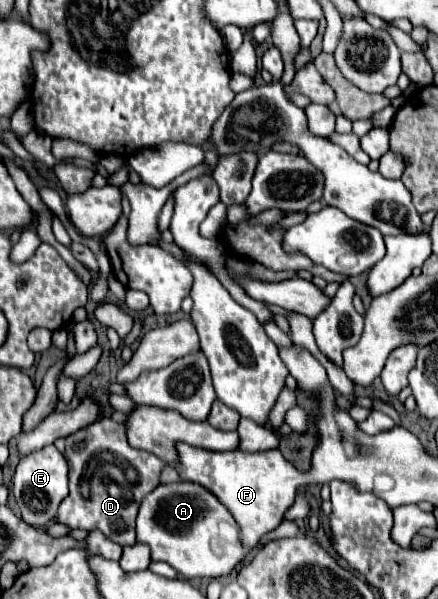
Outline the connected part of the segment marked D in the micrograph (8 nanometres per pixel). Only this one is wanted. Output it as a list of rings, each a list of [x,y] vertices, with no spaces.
[[[108,417],[88,425],[84,431],[78,431],[76,439],[58,439],[54,445],[70,465],[70,495],[62,501],[56,521],[72,529],[100,529],[120,545],[134,545],[134,517],[138,513],[138,505],[142,497],[160,483],[158,479],[164,461],[148,451],[130,447],[124,425],[114,423]]]

